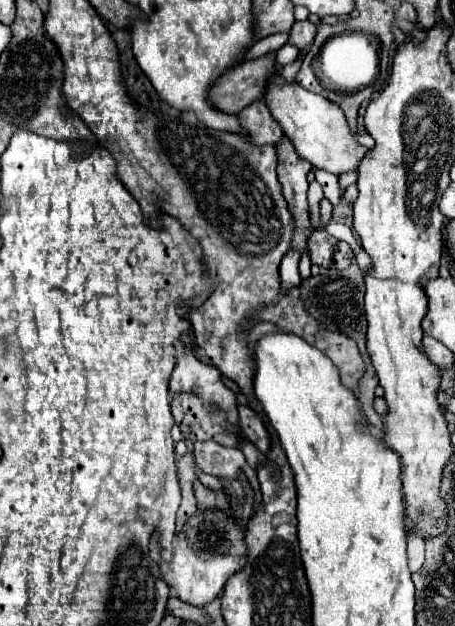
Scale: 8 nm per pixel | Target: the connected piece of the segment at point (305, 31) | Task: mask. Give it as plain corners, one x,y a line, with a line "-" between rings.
295,21
295,27
289,33
289,43
295,45
303,53
315,39
315,31
317,27
311,21

